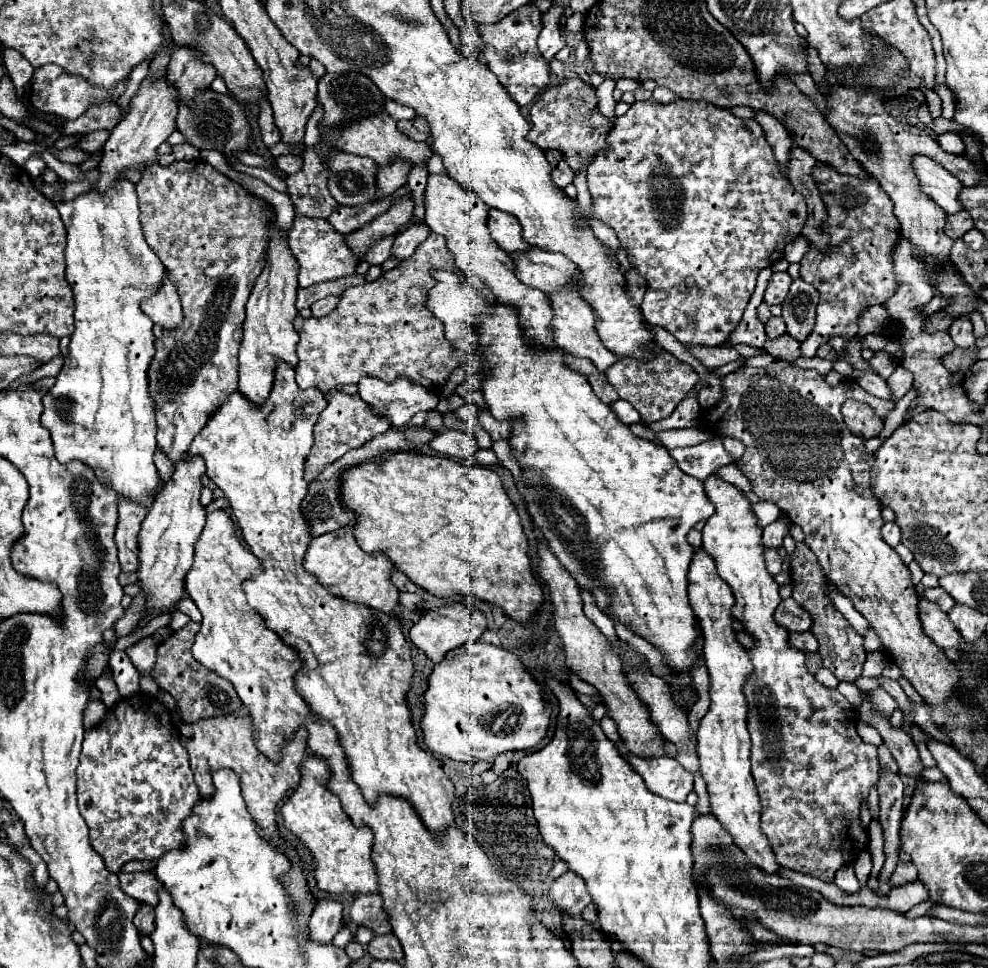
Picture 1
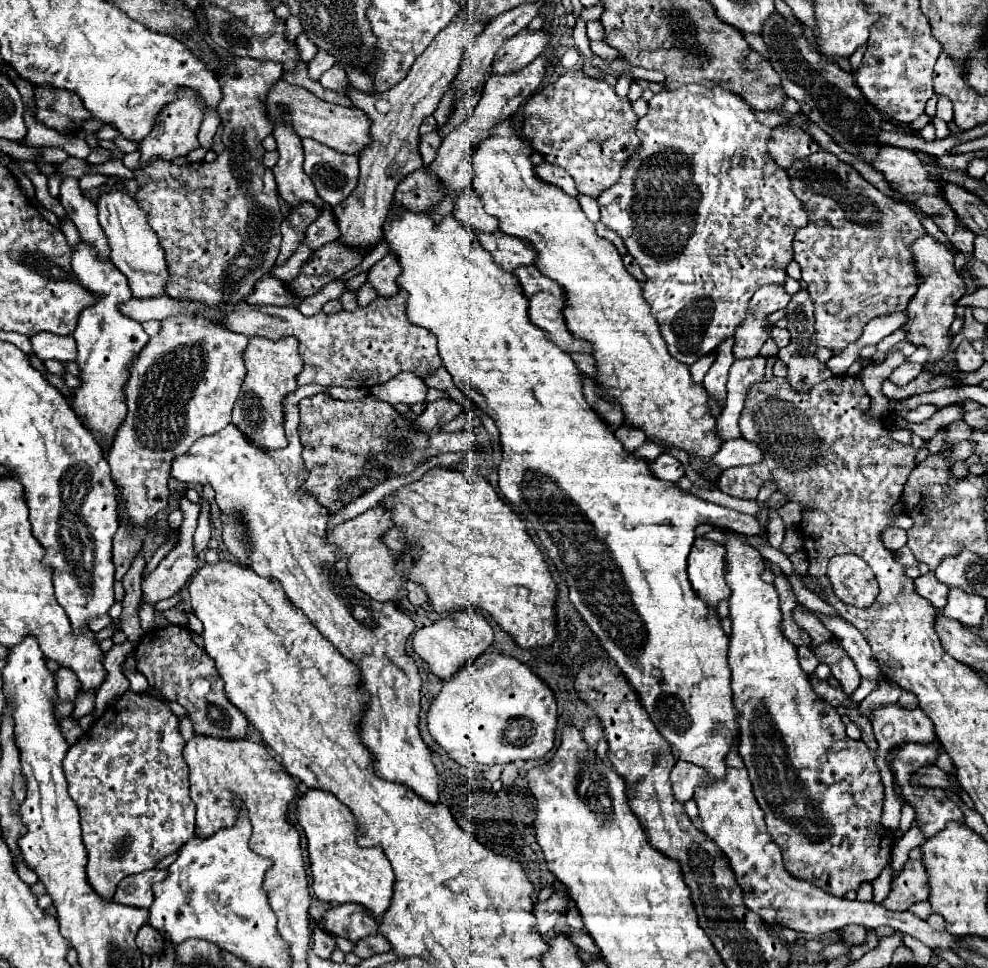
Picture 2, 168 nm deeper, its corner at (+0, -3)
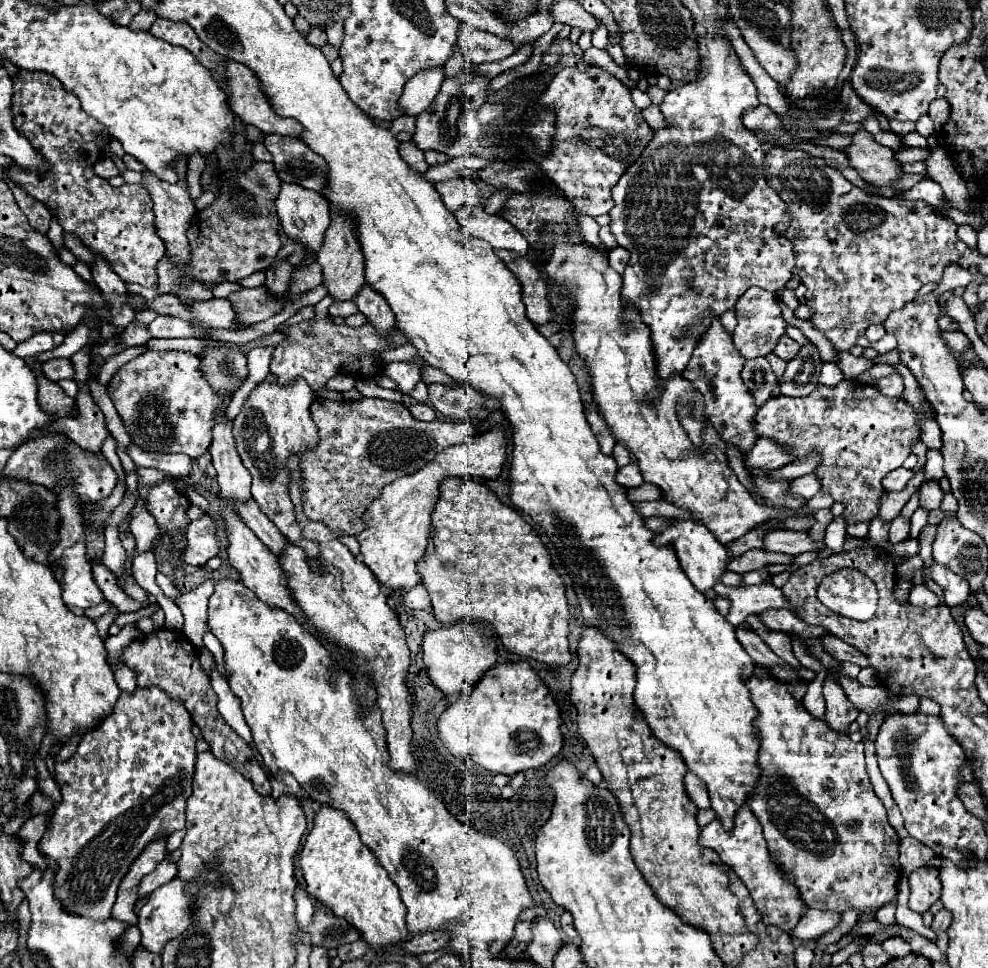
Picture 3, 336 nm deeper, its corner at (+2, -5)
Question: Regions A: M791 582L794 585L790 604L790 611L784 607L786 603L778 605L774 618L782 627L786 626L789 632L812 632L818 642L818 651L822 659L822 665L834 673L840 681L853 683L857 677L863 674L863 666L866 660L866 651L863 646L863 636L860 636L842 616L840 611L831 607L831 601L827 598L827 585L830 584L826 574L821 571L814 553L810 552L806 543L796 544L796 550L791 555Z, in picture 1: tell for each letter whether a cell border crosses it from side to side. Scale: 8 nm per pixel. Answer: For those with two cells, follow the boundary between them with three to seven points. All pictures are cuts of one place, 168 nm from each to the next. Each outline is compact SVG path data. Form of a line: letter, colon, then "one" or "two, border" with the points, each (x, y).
A: two, border (791, 598), (811, 616), (812, 625), (809, 629)

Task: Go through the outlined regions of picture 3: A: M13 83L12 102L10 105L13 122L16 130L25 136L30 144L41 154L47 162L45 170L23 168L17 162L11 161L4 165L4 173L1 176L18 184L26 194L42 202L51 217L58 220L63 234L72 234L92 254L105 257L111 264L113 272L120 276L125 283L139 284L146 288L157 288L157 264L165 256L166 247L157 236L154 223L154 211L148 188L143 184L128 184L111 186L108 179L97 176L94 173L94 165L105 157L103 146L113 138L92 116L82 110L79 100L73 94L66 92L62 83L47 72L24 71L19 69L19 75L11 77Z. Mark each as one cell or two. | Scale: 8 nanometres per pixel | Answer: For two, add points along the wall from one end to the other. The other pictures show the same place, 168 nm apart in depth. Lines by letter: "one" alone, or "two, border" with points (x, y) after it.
A: one

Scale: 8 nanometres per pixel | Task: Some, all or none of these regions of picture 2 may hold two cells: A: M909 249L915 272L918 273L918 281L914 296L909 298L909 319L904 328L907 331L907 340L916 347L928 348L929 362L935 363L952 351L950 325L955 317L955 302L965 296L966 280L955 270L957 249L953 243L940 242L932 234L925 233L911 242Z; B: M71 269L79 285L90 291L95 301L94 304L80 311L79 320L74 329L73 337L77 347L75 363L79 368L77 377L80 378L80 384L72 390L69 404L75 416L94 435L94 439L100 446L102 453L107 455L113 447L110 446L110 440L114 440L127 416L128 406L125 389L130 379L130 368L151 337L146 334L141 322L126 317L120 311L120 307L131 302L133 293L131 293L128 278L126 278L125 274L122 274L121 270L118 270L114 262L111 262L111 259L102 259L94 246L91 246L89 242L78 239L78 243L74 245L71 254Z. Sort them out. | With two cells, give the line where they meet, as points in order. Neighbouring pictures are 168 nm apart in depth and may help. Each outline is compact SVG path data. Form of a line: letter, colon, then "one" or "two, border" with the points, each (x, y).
A: one
B: one

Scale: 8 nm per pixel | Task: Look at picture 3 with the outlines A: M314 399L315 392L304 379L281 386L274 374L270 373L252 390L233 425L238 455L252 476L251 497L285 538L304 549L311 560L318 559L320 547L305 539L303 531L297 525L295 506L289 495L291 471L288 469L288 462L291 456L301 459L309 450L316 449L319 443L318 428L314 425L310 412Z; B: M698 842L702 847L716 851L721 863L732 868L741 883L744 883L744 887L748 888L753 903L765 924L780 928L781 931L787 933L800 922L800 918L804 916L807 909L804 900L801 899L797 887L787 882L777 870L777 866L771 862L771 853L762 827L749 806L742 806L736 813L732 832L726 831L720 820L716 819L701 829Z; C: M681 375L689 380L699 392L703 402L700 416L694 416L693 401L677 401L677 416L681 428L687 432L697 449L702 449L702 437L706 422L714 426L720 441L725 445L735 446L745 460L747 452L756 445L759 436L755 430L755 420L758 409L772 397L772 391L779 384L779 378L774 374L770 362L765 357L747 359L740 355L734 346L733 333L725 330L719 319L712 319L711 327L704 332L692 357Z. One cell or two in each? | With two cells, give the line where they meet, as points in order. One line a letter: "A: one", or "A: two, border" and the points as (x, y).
A: one
B: one
C: two, border (747, 359), (743, 363), (740, 374), (753, 400), (760, 406)

